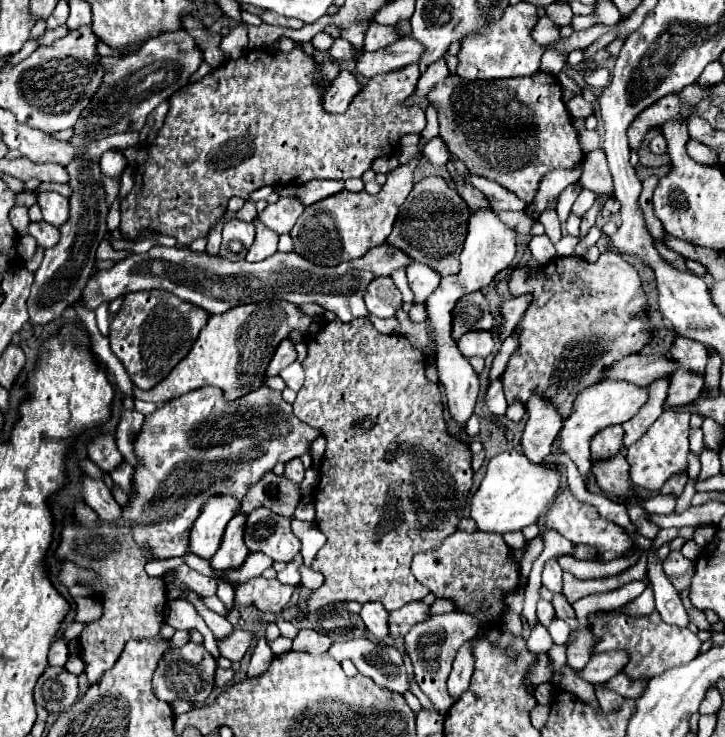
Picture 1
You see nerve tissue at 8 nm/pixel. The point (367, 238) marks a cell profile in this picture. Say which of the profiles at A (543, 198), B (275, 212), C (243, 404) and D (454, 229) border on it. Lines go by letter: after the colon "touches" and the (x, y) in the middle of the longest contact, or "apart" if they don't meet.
A: apart
B: touches (297, 219)
C: apart
D: touches (398, 212)

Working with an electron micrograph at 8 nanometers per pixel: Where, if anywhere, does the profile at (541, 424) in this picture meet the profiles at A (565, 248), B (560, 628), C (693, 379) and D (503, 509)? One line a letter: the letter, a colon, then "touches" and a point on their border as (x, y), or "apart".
A: apart
B: apart
C: apart
D: touches (528, 459)

